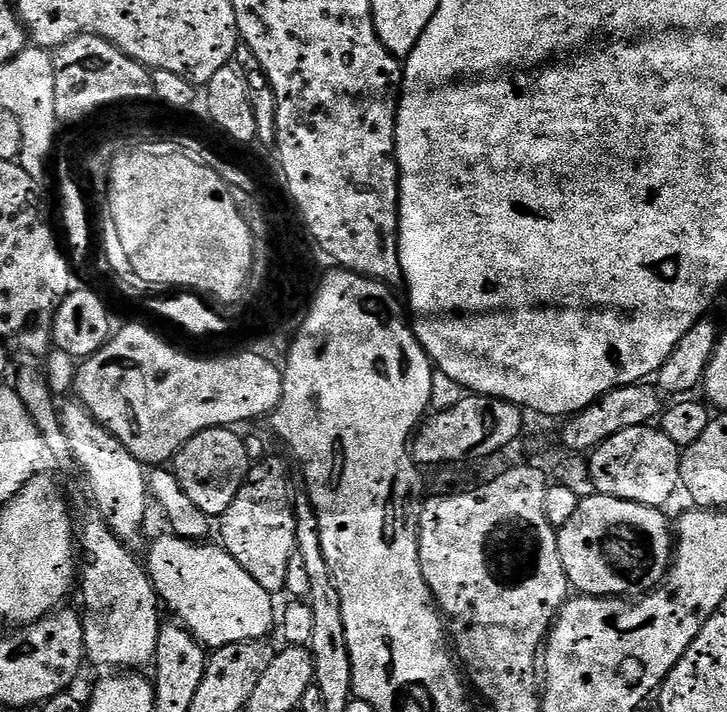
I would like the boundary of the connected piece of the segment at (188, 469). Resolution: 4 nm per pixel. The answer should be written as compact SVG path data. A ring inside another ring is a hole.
M208 428L190 438L174 457L174 471L178 482L182 482L182 490L186 490L194 506L213 518L224 515L248 477L250 461L244 440L236 432L239 431L232 428Z

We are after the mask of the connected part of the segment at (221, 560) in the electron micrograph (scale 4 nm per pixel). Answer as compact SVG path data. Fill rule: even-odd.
M165 534L152 544L152 549L146 556L146 567L151 575L152 583L156 585L157 593L168 608L173 612L175 619L183 624L205 649L215 650L222 646L230 646L247 640L263 641L268 631L273 631L274 616L272 620L273 593L262 590L238 562L224 547L216 542L197 542L183 540L180 536Z

